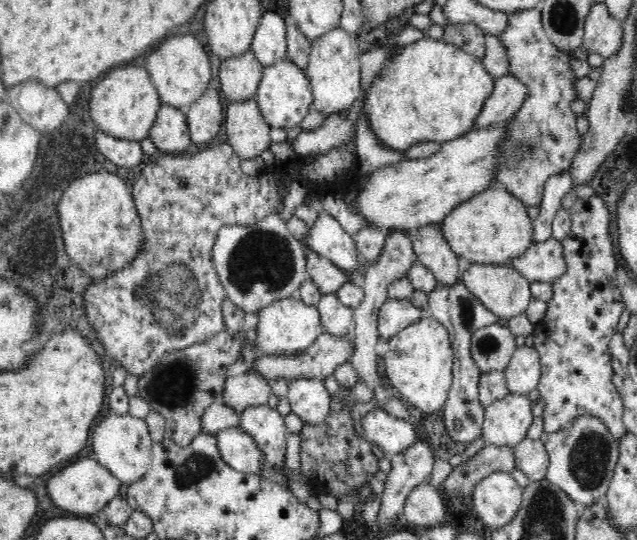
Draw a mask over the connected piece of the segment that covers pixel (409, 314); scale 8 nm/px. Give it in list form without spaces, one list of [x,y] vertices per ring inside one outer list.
[[[388,299],[378,310],[376,329],[382,340],[389,340],[390,336],[402,331],[411,323],[416,323],[426,311],[412,305],[409,299],[394,300]]]

